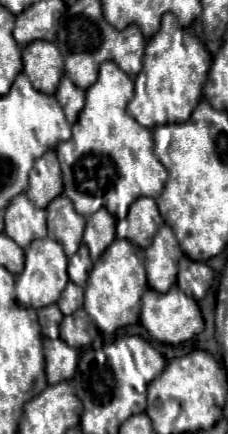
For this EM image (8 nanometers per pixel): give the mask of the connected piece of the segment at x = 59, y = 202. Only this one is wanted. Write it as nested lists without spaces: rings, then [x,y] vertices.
[[[58,196],[50,204],[56,208],[52,218],[52,234],[64,246],[66,256],[72,256],[82,242],[84,218],[74,210],[72,202],[66,196]]]

